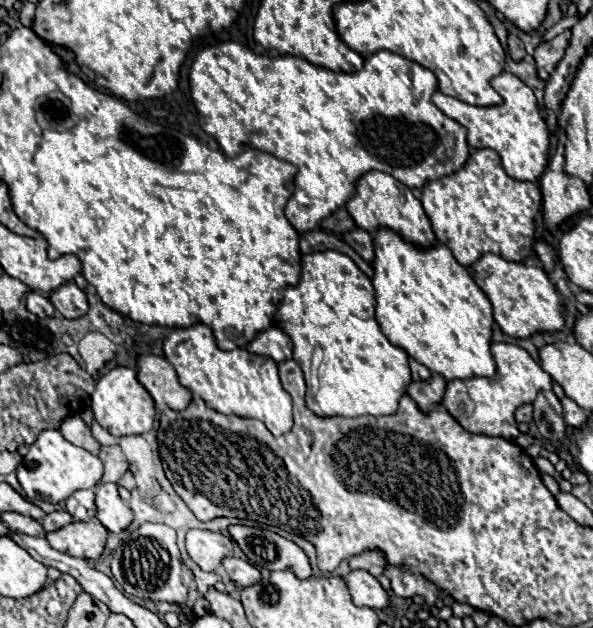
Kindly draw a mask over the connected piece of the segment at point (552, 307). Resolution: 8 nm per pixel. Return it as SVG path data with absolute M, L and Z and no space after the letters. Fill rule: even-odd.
M484 254L470 266L474 282L484 290L494 306L494 320L504 334L528 338L534 332L554 332L564 326L564 310L548 274L538 266L508 262L496 254Z

